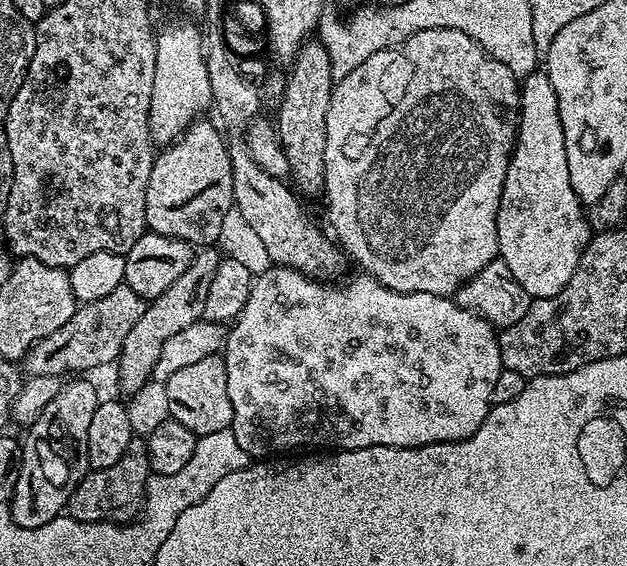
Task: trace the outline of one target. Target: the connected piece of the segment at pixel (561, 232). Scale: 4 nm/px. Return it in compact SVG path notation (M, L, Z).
M537 69L521 80L520 117L517 139L512 150L506 181L503 182L502 197L498 211L499 258L506 261L510 273L522 289L535 299L545 299L560 292L562 286L573 276L581 255L589 243L592 230L586 211L573 186L570 185L566 162L565 134L562 131L561 114L554 87L547 72Z

